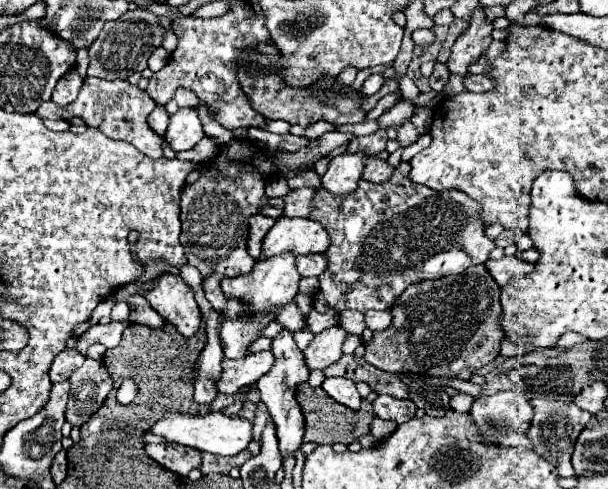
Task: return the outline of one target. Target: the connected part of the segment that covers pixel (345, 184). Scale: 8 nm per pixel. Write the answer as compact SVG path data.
M342 153L332 157L328 171L322 175L322 187L334 195L354 191L362 179L364 161L368 159L368 153Z

